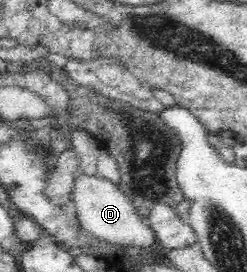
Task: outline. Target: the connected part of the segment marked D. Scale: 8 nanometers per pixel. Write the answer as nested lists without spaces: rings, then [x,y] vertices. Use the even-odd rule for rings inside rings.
[[[80,174],[74,180],[73,202],[80,228],[99,240],[115,246],[149,248],[157,244],[153,229],[145,225],[129,197],[112,180],[97,175]]]

